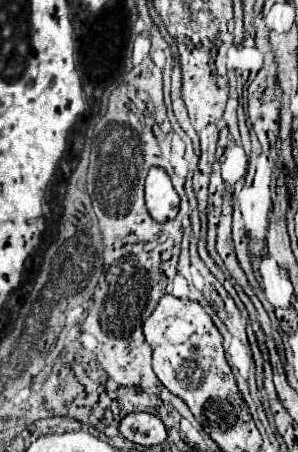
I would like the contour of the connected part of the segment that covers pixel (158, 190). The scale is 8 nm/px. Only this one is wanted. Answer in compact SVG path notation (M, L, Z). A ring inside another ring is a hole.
M150 168L146 176L146 208L152 220L168 222L176 218L180 198L162 168Z

